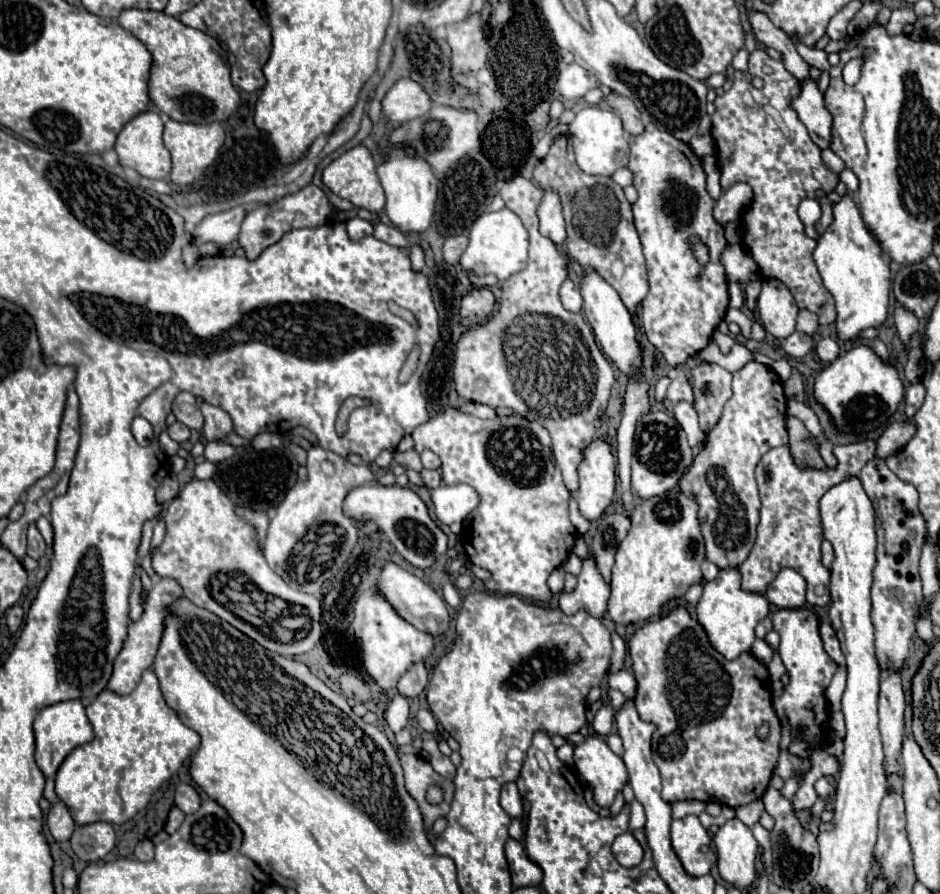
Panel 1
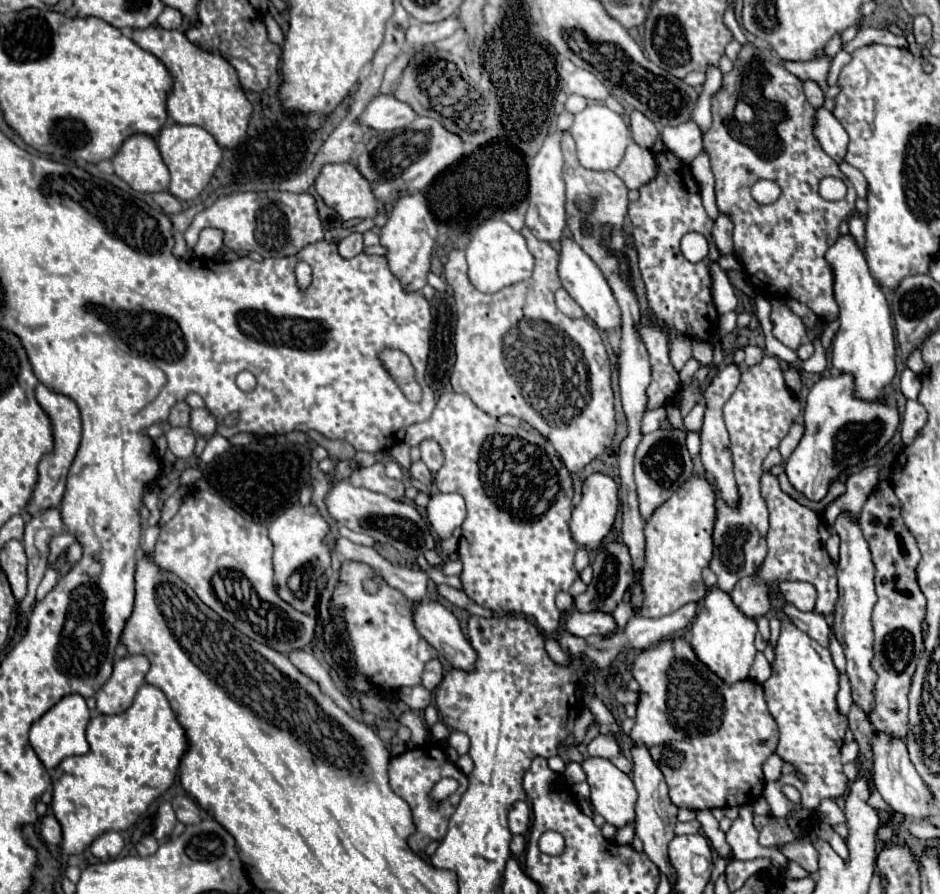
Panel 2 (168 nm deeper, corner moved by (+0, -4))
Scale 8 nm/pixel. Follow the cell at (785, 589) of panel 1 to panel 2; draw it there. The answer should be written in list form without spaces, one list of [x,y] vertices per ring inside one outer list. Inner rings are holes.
[[[780,582],[780,594],[786,602],[794,604],[798,610],[814,610],[816,604],[816,588],[808,582]]]

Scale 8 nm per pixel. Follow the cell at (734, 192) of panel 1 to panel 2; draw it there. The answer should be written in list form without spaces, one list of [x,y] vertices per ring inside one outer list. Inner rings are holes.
[[[720,214],[714,222],[712,228],[712,238],[716,248],[720,250],[720,254],[732,254],[734,252],[734,244],[732,244],[732,222],[726,214]]]

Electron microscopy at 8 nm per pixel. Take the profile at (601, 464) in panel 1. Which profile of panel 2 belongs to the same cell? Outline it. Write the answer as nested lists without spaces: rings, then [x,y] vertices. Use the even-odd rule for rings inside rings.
[[[598,472],[588,476],[584,482],[584,488],[582,488],[582,502],[574,508],[572,518],[570,518],[570,532],[572,532],[574,542],[586,550],[598,550],[602,546],[602,540],[612,530],[612,524],[614,524],[616,512],[618,512],[618,504],[620,504],[618,486],[610,476],[598,474]]]

